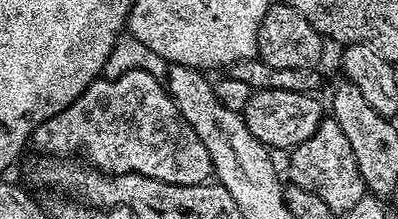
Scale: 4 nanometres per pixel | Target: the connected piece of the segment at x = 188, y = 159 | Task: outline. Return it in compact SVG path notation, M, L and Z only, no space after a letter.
M139 69L111 81L93 81L71 105L64 107L64 111L35 127L32 145L38 148L39 154L63 159L78 155L74 153L83 153L87 157L85 160L99 173L135 173L173 185L200 185L212 177L208 151L196 131L192 131L190 124L180 115L167 86L148 71Z

